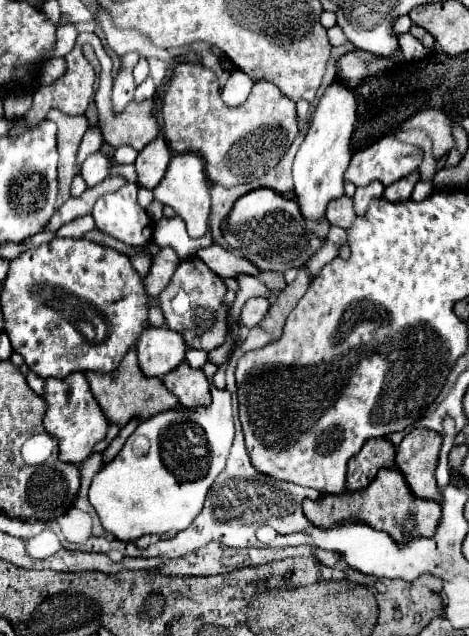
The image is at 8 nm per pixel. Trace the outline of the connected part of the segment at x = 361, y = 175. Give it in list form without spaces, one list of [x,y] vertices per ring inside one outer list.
[[[388,135],[388,137],[382,137],[378,143],[354,153],[354,157],[350,161],[350,167],[346,171],[346,181],[354,183],[354,185],[360,185],[360,187],[366,187],[374,181],[380,181],[384,187],[388,187],[388,185],[400,181],[402,177],[410,175],[412,171],[416,171],[420,161],[422,161],[422,149],[420,147],[402,143],[396,137]]]

